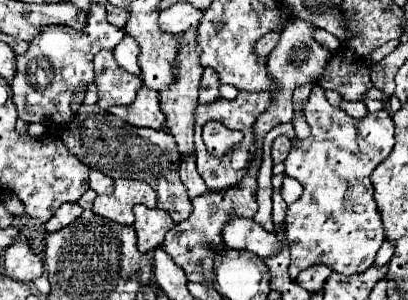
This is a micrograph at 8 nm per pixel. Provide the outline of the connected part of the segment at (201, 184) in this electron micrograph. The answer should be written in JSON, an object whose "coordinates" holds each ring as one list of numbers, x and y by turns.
{"coordinates":[[195,155,185,157,185,159,181,161,181,169,179,169,179,173,181,173,181,181,183,181,183,185,187,187,187,193,189,193,191,199,207,191,205,181,203,181,201,175,197,173,197,167,195,167]]}

